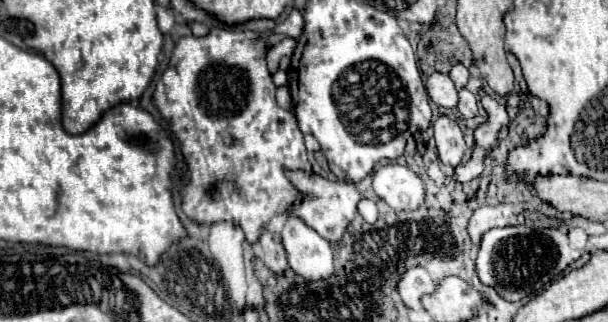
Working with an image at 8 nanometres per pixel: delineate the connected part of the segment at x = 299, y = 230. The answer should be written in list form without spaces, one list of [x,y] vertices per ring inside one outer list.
[[[289,216],[283,226],[283,246],[289,266],[307,282],[327,280],[333,274],[333,248],[305,222]]]

